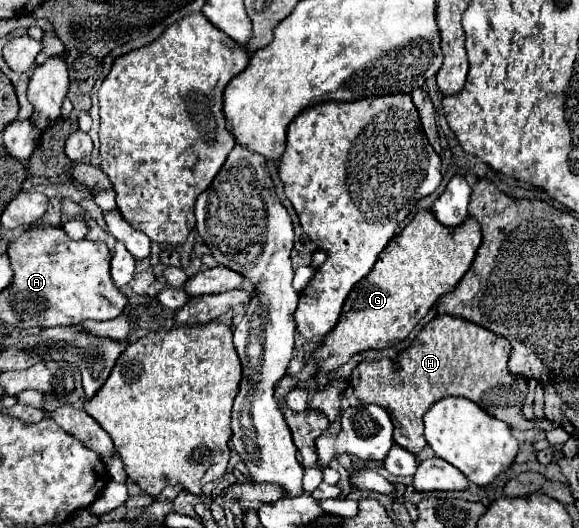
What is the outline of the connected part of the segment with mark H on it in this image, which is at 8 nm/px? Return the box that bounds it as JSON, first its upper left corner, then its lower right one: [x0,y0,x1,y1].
[351,315,533,453]

